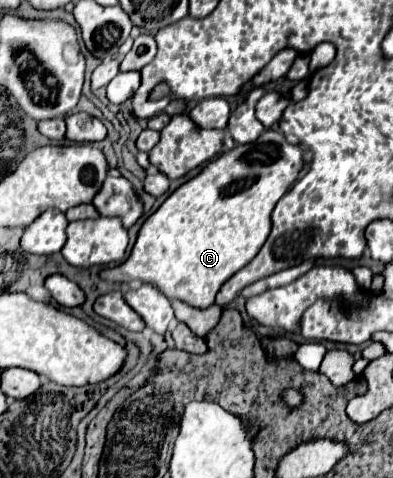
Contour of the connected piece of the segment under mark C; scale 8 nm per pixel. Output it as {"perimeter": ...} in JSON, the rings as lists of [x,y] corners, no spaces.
{"perimeter":[[[266,129],[256,143],[236,145],[228,153],[222,153],[204,167],[200,175],[178,187],[160,209],[146,219],[130,257],[112,269],[100,273],[106,281],[142,281],[156,285],[168,299],[180,299],[192,307],[206,309],[214,303],[218,289],[244,265],[248,265],[270,233],[270,213],[276,201],[296,183],[298,173],[304,167],[304,149],[292,145],[278,129]]]}

